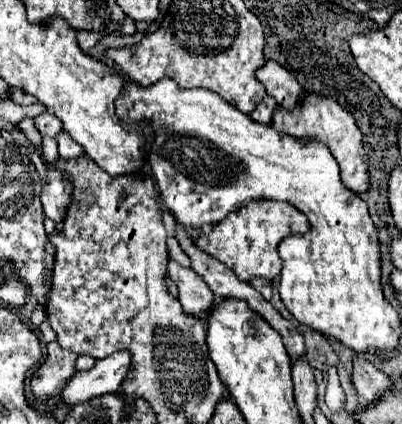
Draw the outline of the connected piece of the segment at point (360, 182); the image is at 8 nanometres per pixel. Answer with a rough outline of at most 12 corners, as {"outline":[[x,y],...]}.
{"outline":[[306,93],[272,127],[318,139],[354,193],[370,185],[362,133],[334,99]]}

